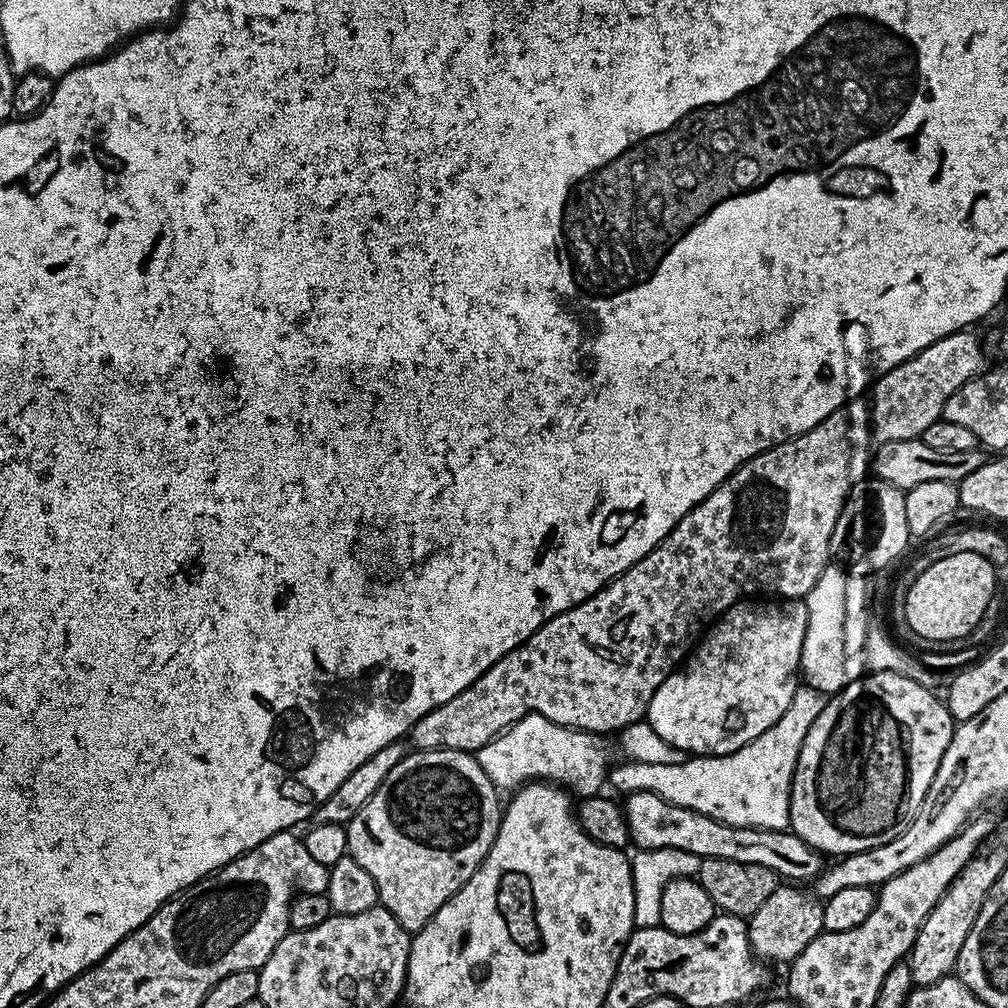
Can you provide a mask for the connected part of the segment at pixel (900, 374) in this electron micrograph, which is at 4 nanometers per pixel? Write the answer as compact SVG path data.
M972 330L955 332L930 346L926 346L926 350L922 350L917 356L912 356L906 362L902 362L894 370L877 375L857 399L849 400L844 407L834 410L834 414L830 414L822 422L818 422L818 426L814 426L814 430L806 430L806 434L795 436L792 440L781 444L775 444L773 448L767 448L762 454L750 458L741 468L731 472L705 500L698 502L698 506L691 508L677 522L674 530L670 530L668 537L654 550L650 550L650 554L646 554L637 564L627 568L621 576L615 576L605 588L599 588L590 598L586 598L570 610L550 618L525 644L519 644L517 648L510 650L510 654L506 654L501 660L494 662L494 666L490 666L490 670L483 672L469 688L462 690L462 694L450 698L450 702L430 710L430 714L418 718L418 722L412 727L410 733L411 747L417 752L425 752L435 748L449 748L450 750L474 754L530 712L542 714L546 718L550 718L550 722L558 722L567 728L578 728L581 732L595 732L597 734L609 734L608 732L616 734L630 727L634 722L645 719L648 715L650 698L654 698L654 690L658 690L658 686L662 686L664 679L693 651L694 645L703 637L709 625L741 597L752 598L757 594L785 600L799 600L808 597L810 590L814 590L818 578L823 574L825 568L829 567L832 554L830 534L834 534L834 522L838 522L838 514L846 502L848 492L853 484L869 475L870 461L877 450L891 440L915 440L923 437L926 426L930 426L943 417L946 398L950 398L950 394L954 394L954 390L958 390L958 386L962 386L974 376L979 376L981 372L985 371L985 368L984 348L980 345L979 338L972 333Z

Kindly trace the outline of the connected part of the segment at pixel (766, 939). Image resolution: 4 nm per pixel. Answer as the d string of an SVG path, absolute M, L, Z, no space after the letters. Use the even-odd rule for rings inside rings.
M781 886L766 898L766 903L752 916L747 917L748 941L753 956L761 961L773 960L787 965L796 960L814 938L824 931L824 906L811 891L803 892L800 886Z

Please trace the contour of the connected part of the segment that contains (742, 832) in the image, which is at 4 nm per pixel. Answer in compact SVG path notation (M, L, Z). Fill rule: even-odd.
M629 792L622 807L626 814L631 843L640 850L686 850L700 860L730 858L730 862L750 862L754 866L767 866L788 882L814 880L824 868L821 853L809 847L790 830L762 830L761 828L735 828L718 822L706 814L698 814L686 806L674 806L656 792Z

